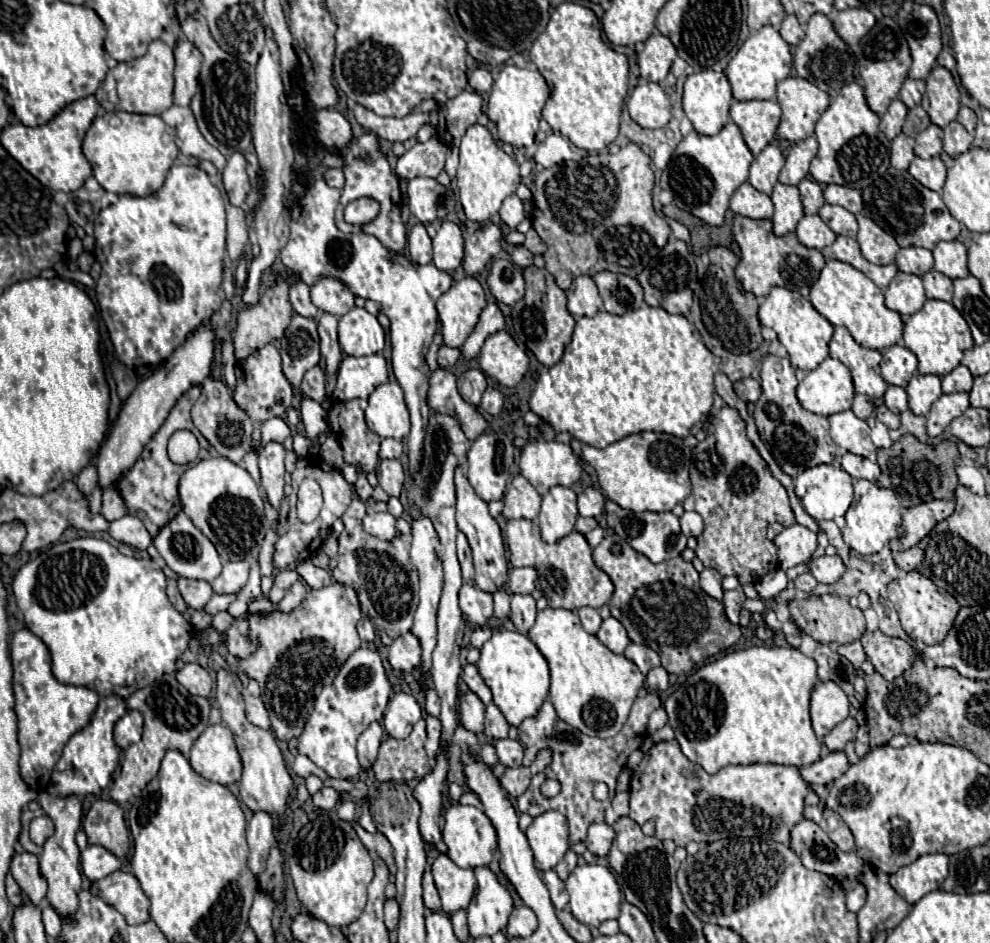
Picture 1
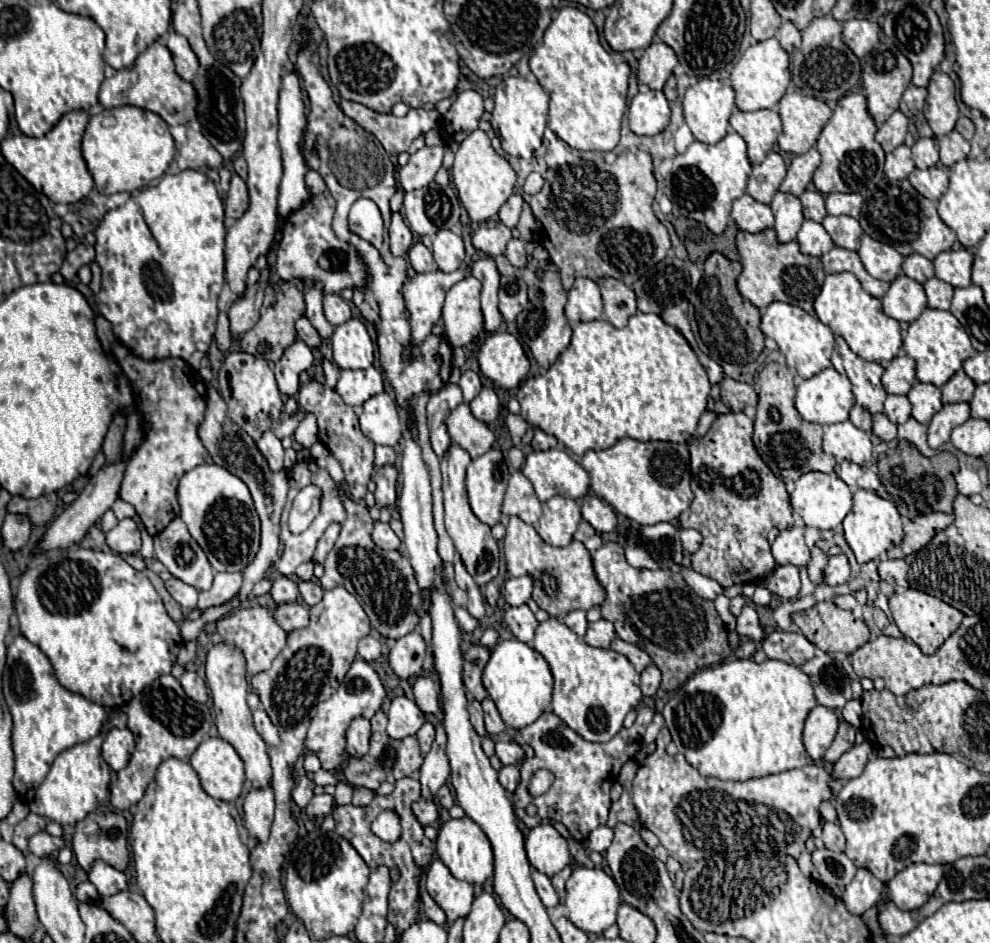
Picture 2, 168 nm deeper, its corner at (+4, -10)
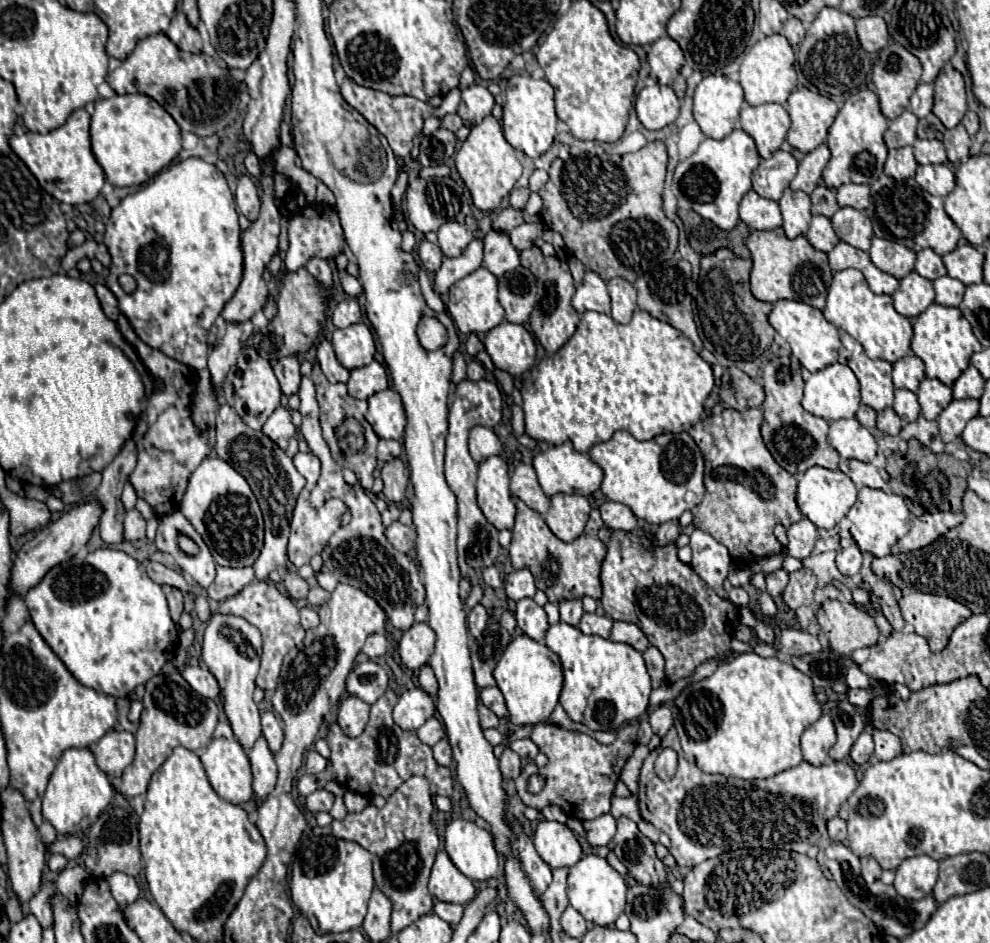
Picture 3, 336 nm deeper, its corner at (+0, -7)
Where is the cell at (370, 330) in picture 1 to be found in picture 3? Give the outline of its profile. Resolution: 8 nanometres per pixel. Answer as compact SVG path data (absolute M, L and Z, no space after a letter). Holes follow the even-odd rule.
M364 322L332 332L332 346L340 364L348 370L366 366L374 360L376 344L370 328Z

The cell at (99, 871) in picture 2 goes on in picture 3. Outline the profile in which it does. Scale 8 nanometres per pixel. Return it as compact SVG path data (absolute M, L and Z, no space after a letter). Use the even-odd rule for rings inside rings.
M124 872L110 874L106 880L108 880L108 884L110 884L110 892L112 892L114 900L116 900L122 908L126 908L128 904L132 904L132 902L138 898L138 894L140 894L140 888L138 888L136 880L134 880L132 876L124 874Z

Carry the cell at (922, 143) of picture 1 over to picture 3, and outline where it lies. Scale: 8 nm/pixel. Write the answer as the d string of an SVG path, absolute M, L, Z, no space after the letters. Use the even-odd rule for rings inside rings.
M916 140L914 142L914 156L918 164L944 164L946 150L938 140Z

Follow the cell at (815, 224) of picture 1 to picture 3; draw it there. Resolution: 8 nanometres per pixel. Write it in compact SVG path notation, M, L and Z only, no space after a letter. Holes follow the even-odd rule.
M812 216L806 238L820 252L830 252L840 242L832 228L832 222L826 216Z

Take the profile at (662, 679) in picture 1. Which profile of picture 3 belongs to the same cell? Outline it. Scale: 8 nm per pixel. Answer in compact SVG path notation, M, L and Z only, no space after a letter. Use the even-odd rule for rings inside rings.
M650 646L642 656L644 656L646 668L648 668L650 680L652 680L652 688L658 688L664 682L664 658L662 658L660 650L654 646Z

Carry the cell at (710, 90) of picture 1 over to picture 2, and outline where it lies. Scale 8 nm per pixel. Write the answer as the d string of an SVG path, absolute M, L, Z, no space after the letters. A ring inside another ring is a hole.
M720 70L714 71L712 75L700 79L696 85L692 85L684 95L684 117L688 127L692 129L694 137L702 143L718 143L728 133L728 119L736 107L734 103L734 89L730 82L724 82L718 74Z

